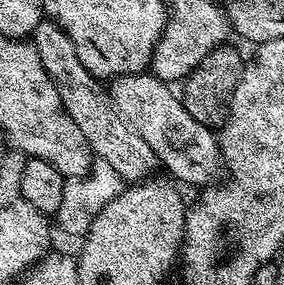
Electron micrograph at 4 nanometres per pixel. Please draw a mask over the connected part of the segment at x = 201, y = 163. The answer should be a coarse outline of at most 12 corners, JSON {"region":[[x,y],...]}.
{"region":[[157,76],[113,79],[110,99],[181,185],[222,172],[217,133]]}

